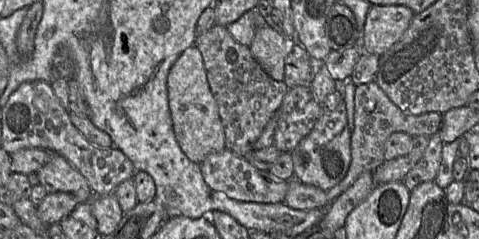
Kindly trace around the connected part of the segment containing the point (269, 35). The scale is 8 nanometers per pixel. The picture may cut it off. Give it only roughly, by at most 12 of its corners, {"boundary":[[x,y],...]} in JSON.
{"boundary":[[267,25],[250,51],[274,80],[283,81],[289,39]]}

